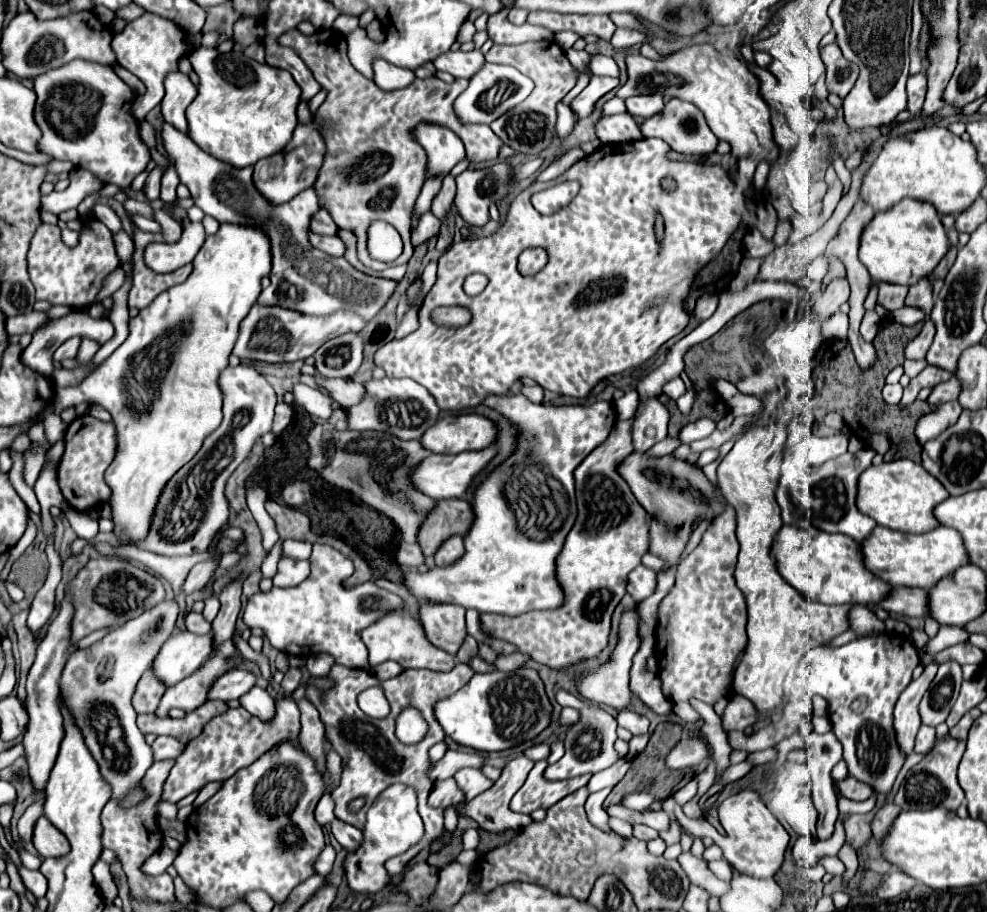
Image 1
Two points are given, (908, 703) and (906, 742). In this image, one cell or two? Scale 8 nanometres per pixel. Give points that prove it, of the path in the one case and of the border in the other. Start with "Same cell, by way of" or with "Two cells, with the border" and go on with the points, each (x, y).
Same cell, by way of (903, 723)

